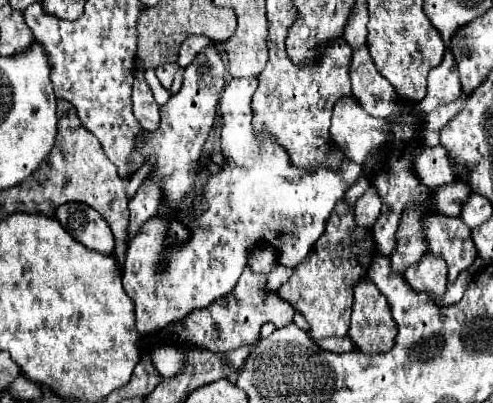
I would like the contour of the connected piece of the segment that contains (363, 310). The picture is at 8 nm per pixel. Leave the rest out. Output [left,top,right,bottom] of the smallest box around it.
[349,278,397,354]

